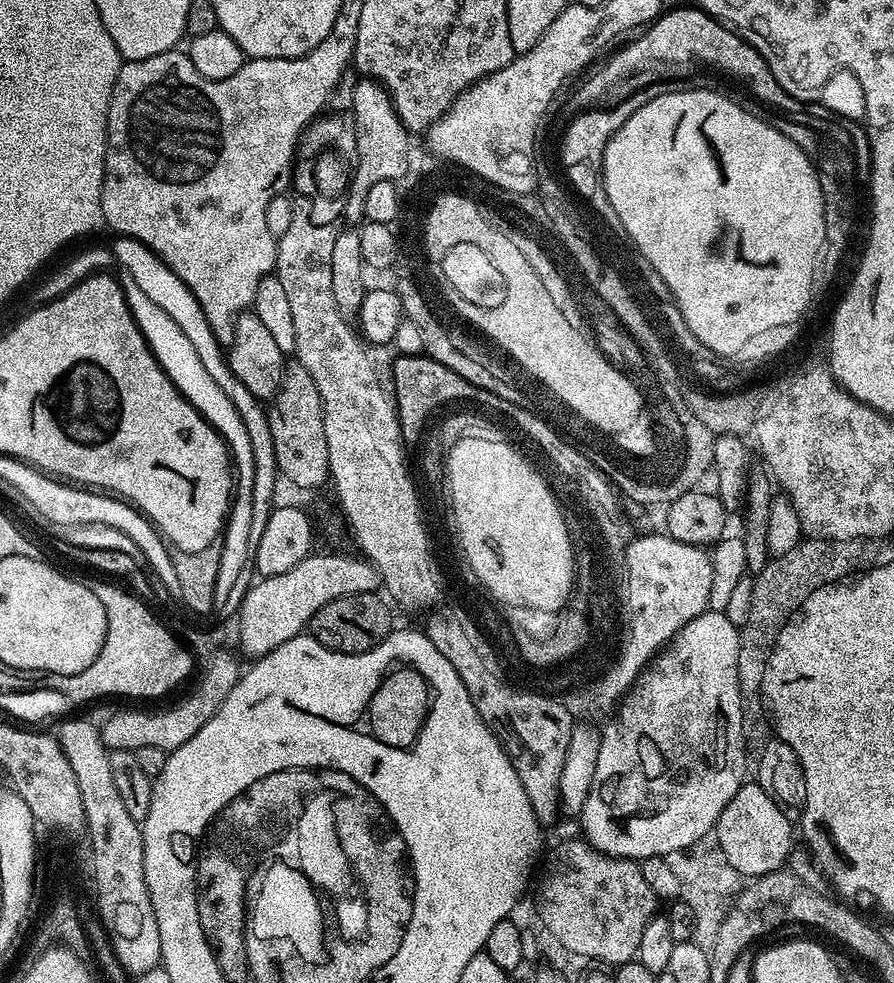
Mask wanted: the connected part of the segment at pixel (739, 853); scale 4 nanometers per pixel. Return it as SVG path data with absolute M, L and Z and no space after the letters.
M745 782L738 794L726 802L726 810L722 810L718 818L714 835L734 870L740 872L741 877L755 878L779 872L789 863L794 851L792 828L794 832L793 821L782 814L774 798L762 790L760 783Z

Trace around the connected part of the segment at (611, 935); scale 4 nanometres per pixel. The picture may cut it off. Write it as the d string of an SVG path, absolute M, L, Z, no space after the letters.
M582 838L560 843L541 865L536 883L532 902L545 931L576 955L606 966L635 959L642 931L658 910L658 897L635 861L606 856Z

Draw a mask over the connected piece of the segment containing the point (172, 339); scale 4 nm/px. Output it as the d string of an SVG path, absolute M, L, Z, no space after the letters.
M121 271L118 276L120 289L124 291L124 297L128 303L128 309L132 312L136 325L140 327L140 332L144 340L148 343L148 349L154 354L154 358L162 366L162 370L174 382L174 386L185 398L195 406L197 412L216 429L228 446L231 459L234 461L234 495L230 501L226 523L222 528L222 562L218 562L218 582L214 582L214 598L216 604L226 602L230 595L230 590L234 587L234 582L238 579L238 574L242 574L244 568L249 567L250 553L253 551L253 544L250 542L250 518L252 517L252 487L254 486L254 454L250 446L250 438L246 434L246 426L230 398L210 378L206 366L202 366L202 358L198 358L197 351L194 350L190 338L178 330L178 322L162 310L134 282L134 277L128 272Z

